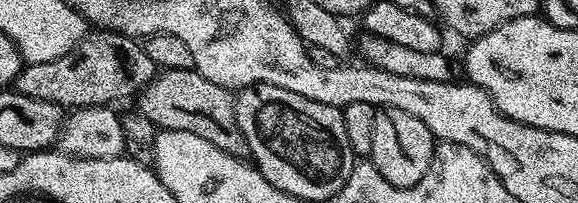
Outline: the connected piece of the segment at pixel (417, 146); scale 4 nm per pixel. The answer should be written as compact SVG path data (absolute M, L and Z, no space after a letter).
M380 107L376 110L373 121L373 149L369 162L375 166L375 171L380 175L382 182L388 187L412 187L425 177L429 165L433 161L433 153L437 146L434 135L425 129L422 121L405 113L401 109Z

